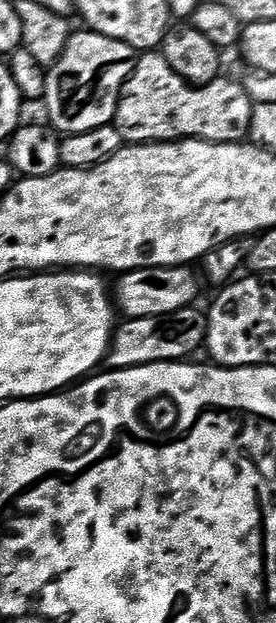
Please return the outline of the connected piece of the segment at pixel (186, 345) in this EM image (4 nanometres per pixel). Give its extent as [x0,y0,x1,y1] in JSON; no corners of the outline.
[106,306,208,370]

